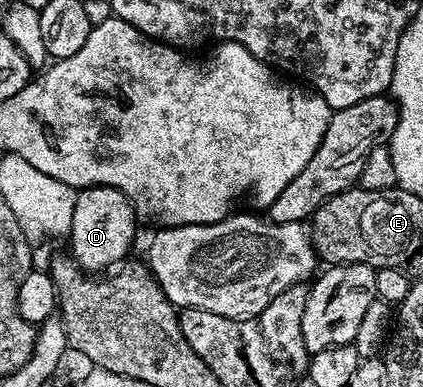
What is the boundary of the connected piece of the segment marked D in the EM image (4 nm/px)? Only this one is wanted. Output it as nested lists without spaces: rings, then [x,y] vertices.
[[[92,186],[81,189],[76,195],[76,206],[72,210],[72,226],[68,237],[69,255],[78,263],[83,272],[105,273],[121,265],[129,257],[126,255],[134,244],[138,224],[140,225],[140,220],[132,202],[119,188]]]

